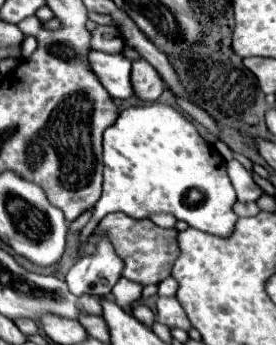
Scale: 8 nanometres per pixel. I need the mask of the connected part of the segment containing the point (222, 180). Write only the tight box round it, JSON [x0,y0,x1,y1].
[78,102,239,257]

